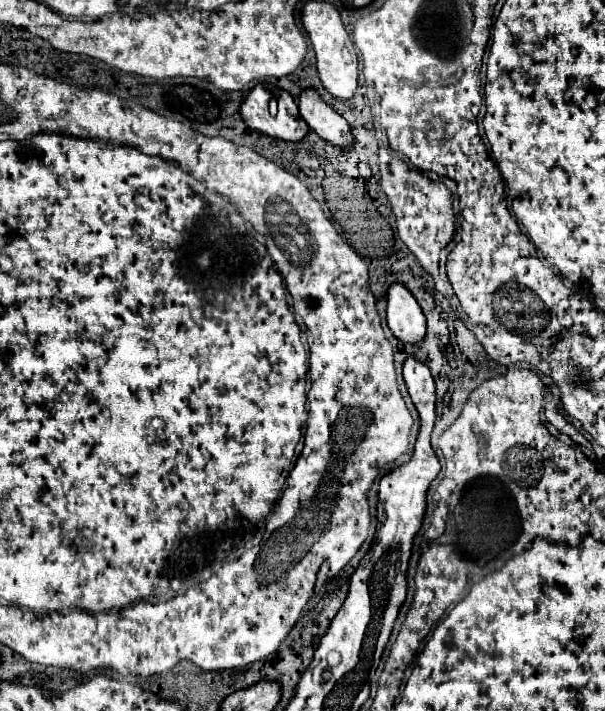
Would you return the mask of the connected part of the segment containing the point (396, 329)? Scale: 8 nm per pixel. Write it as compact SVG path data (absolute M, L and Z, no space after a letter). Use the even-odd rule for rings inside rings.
M399 283L391 285L387 291L387 325L399 341L409 345L423 343L423 337L427 333L425 315L419 303Z

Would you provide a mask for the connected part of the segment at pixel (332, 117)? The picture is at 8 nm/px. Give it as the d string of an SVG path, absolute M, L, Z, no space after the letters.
M307 89L299 95L299 111L307 125L331 145L347 151L353 147L355 139L351 135L351 125L327 105L315 89Z

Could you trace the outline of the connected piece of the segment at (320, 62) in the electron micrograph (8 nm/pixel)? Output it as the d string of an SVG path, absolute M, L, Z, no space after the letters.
M307 1L301 11L301 21L315 47L317 71L319 71L323 87L337 99L343 99L343 101L353 99L353 95L357 91L357 77L359 77L357 51L355 51L351 37L347 35L345 27L343 27L339 11L331 3L325 3L325 1Z

